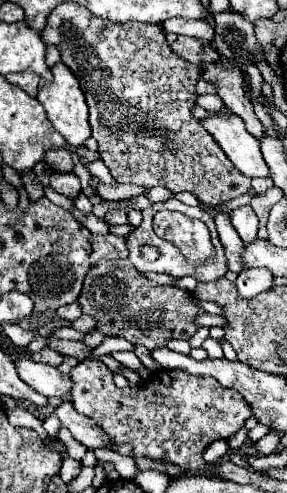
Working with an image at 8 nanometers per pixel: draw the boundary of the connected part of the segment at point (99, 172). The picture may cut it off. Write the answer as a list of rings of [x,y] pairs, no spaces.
[[[96,160],[96,162],[86,162],[86,164],[84,164],[84,168],[86,168],[86,170],[94,176],[94,178],[98,178],[100,182],[104,182],[104,184],[108,184],[108,186],[116,184],[116,180],[112,178],[110,170],[106,168],[106,164],[104,164],[102,160]]]

